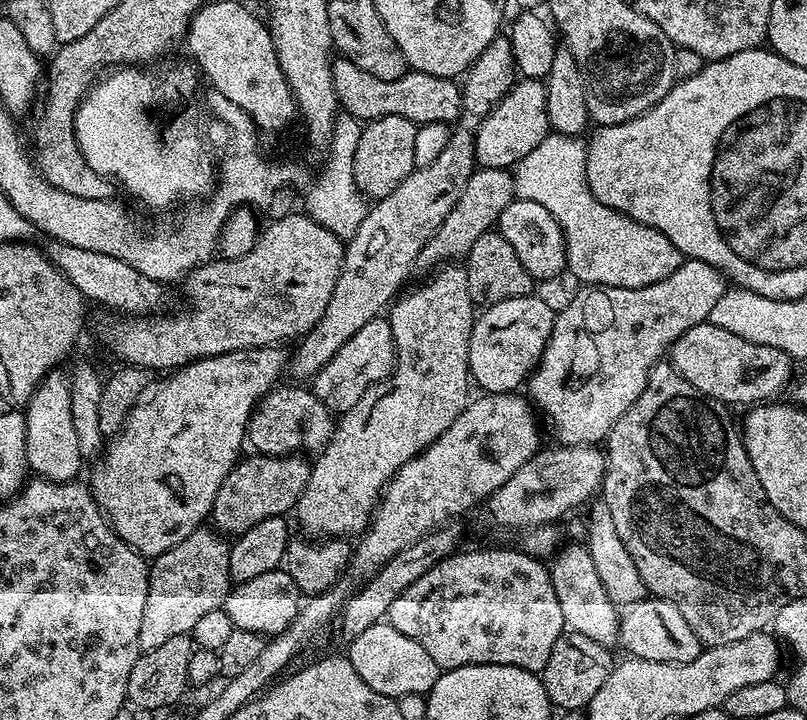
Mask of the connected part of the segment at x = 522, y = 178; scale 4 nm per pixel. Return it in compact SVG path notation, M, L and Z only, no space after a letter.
M550 134L545 140L538 142L538 146L534 146L534 150L530 150L530 154L526 154L526 158L519 160L516 167L511 169L516 199L538 202L538 206L546 206L546 210L554 214L558 226L562 226L562 234L568 251L567 271L570 276L572 272L573 278L580 280L576 282L584 286L601 284L602 286L641 288L650 286L654 282L662 282L662 278L674 274L674 270L678 270L682 262L682 257L674 246L674 242L670 242L666 234L630 218L624 212L614 210L610 206L602 206L602 202L594 198L588 185L584 169L587 157L588 150L583 139Z

